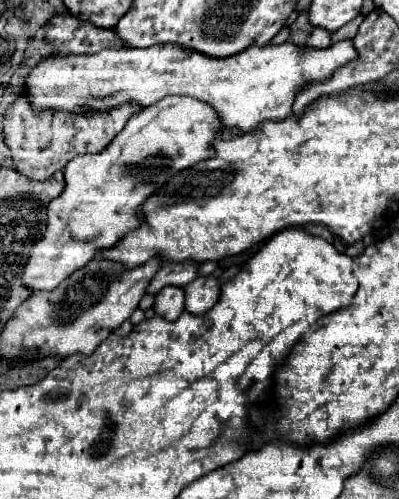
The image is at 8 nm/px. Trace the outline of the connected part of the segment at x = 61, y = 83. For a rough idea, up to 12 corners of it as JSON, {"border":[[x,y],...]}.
{"border":[[353,40],[211,56],[157,44],[47,56],[35,112],[209,102],[225,128],[285,120]]}

